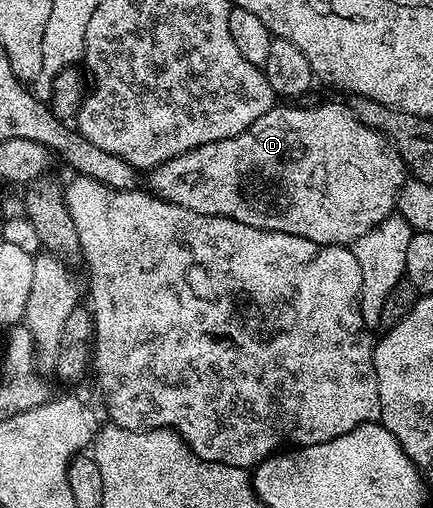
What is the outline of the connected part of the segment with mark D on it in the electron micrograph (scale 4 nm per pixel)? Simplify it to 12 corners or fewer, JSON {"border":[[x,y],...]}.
{"border":[[344,104],[274,106],[151,169],[159,200],[351,246],[400,151]]}

